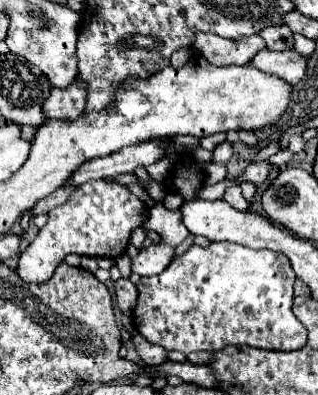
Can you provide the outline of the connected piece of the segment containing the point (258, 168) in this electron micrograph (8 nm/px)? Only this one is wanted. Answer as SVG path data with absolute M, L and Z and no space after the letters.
M261 161L261 163L251 163L239 177L237 177L237 183L253 183L255 187L261 187L267 179L267 173L269 173L269 163L267 161Z

